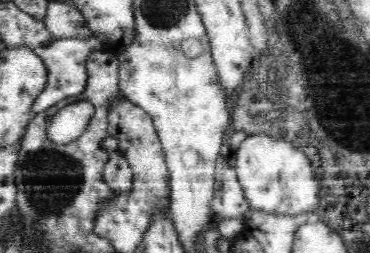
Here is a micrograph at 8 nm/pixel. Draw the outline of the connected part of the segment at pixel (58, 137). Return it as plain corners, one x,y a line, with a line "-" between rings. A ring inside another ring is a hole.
89,102
67,105
49,120
45,128
45,139
51,145
67,146
73,144
86,132
95,107

